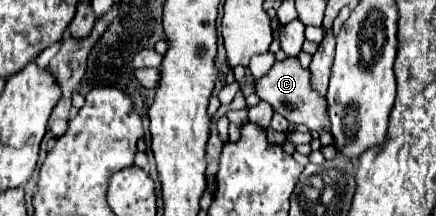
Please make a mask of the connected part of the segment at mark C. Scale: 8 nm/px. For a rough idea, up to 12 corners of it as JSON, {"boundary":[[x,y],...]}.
{"boundary":[[298,59],[274,63],[256,95],[294,125],[330,127]]}

